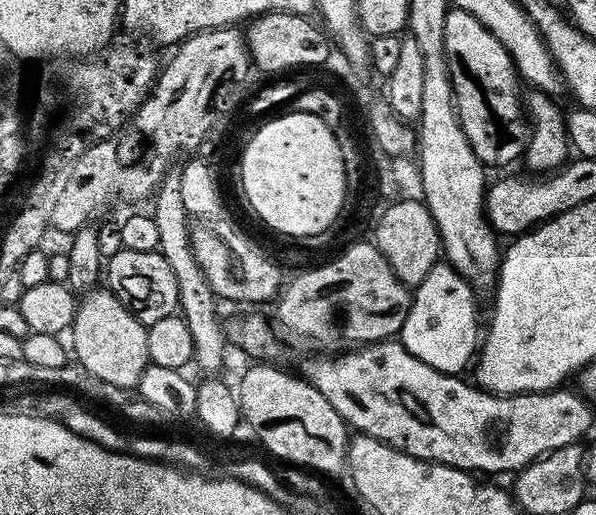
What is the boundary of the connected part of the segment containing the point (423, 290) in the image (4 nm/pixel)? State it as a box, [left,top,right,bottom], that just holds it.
[400,264,480,375]

